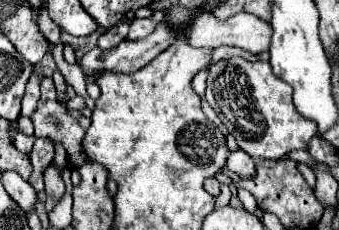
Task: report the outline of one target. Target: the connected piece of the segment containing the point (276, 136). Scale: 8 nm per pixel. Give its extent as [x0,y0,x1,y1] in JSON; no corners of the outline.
[205,57,315,159]

